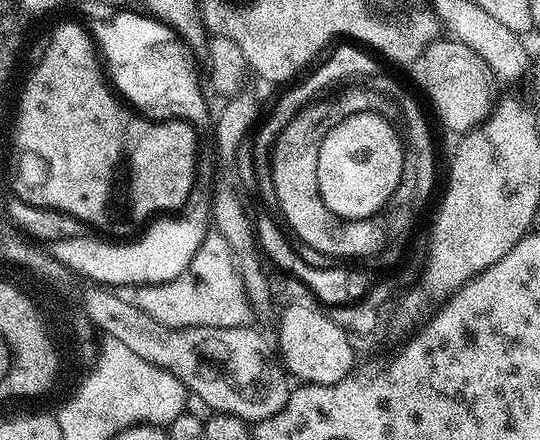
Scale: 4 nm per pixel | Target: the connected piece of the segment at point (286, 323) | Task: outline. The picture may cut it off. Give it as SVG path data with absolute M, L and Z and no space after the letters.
M293 303L282 313L281 324L277 327L277 347L281 350L280 362L283 364L284 370L294 380L297 378L297 381L326 385L337 383L354 370L353 359L355 360L355 352L349 343L349 336L349 333L329 319L324 310L322 312L316 311L315 308L308 307L305 303Z

